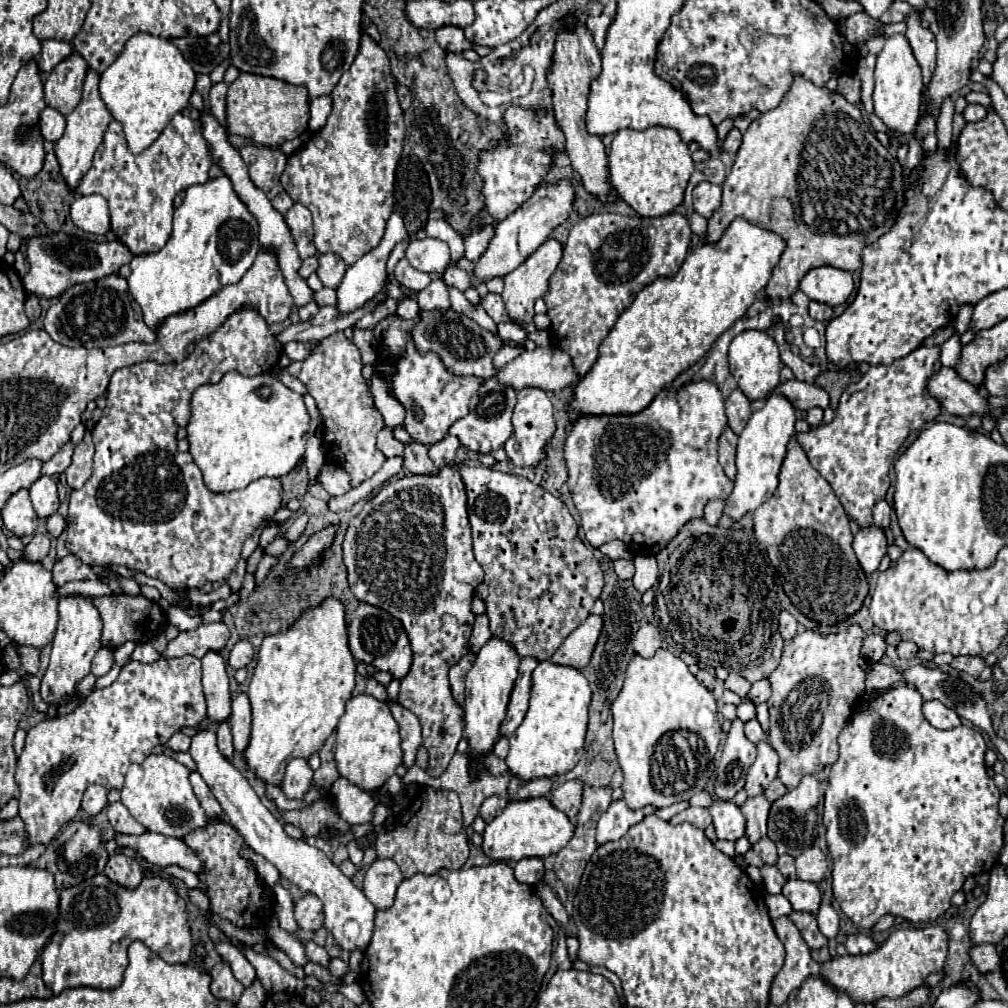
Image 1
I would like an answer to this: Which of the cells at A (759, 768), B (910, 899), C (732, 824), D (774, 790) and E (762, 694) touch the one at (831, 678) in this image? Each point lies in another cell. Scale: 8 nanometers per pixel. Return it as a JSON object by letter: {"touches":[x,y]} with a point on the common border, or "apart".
{"A":{"touches":[777,754]},"B":{"touches":[837,741]},"C":"apart","D":{"touches":[782,782]},"E":{"touches":[771,689]}}

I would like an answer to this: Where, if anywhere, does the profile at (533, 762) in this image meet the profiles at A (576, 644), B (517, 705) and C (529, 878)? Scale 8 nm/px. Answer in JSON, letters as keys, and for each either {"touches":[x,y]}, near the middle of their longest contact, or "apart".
{"A":{"touches":[564,664]},"B":{"touches":[528,702]},"C":"apart"}

